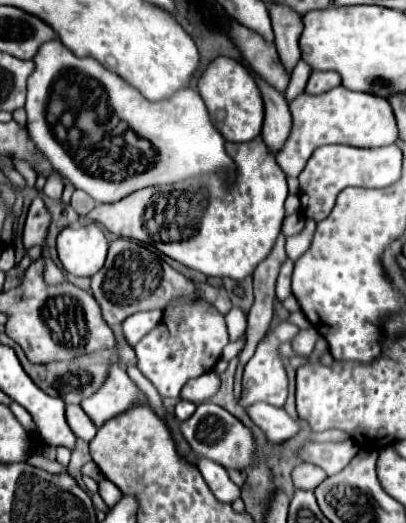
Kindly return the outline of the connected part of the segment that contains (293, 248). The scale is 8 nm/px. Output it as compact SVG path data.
M307 220L305 230L301 232L301 236L295 236L295 238L289 238L289 240L287 240L285 250L287 250L287 258L289 258L289 260L295 262L295 260L309 248L313 230L315 230L315 220Z

